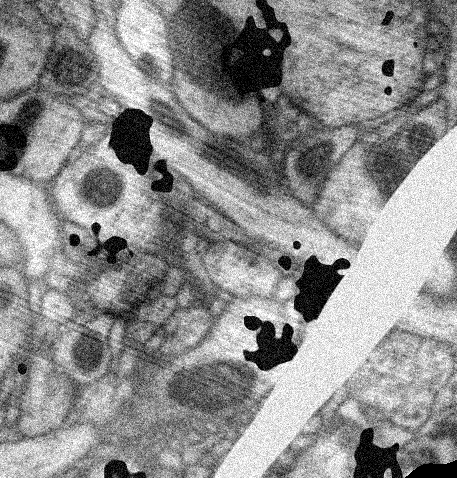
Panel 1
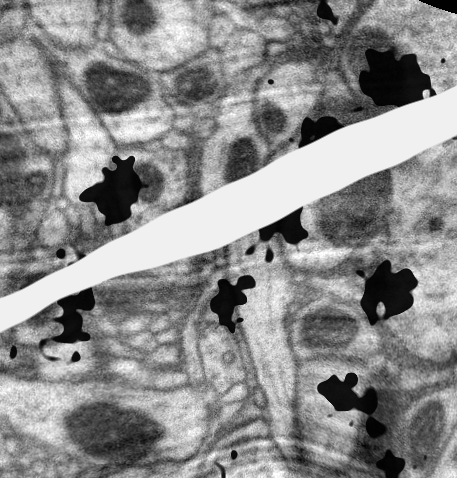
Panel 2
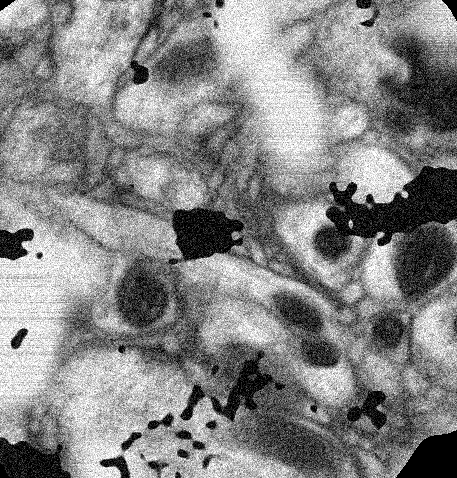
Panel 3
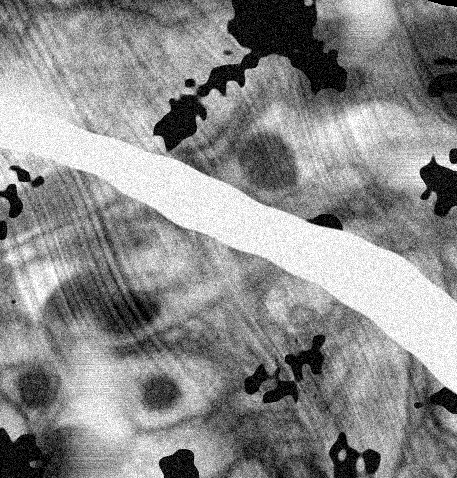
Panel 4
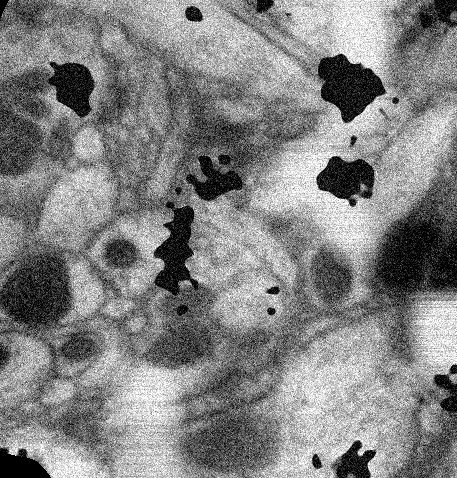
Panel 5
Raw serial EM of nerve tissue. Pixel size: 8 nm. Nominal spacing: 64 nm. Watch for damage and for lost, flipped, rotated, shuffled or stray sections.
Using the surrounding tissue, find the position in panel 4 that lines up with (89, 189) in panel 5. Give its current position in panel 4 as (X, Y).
(209, 454)

